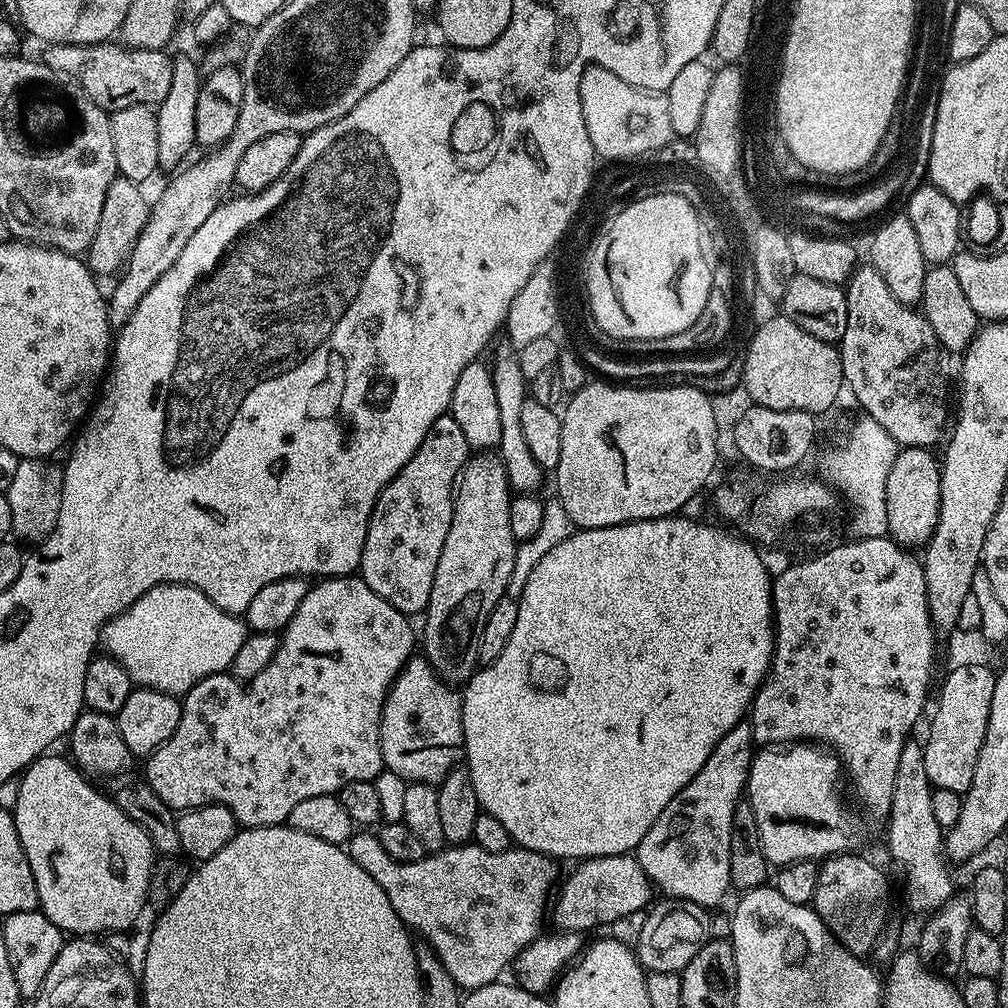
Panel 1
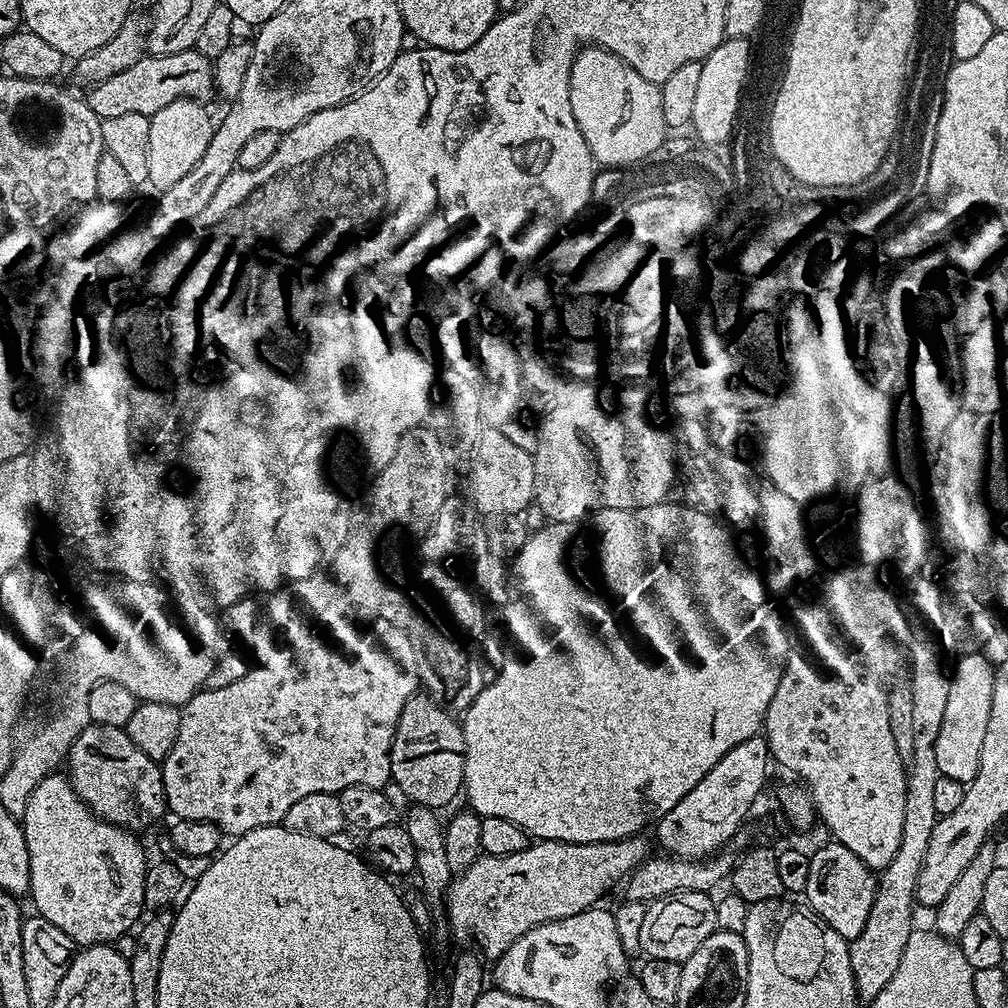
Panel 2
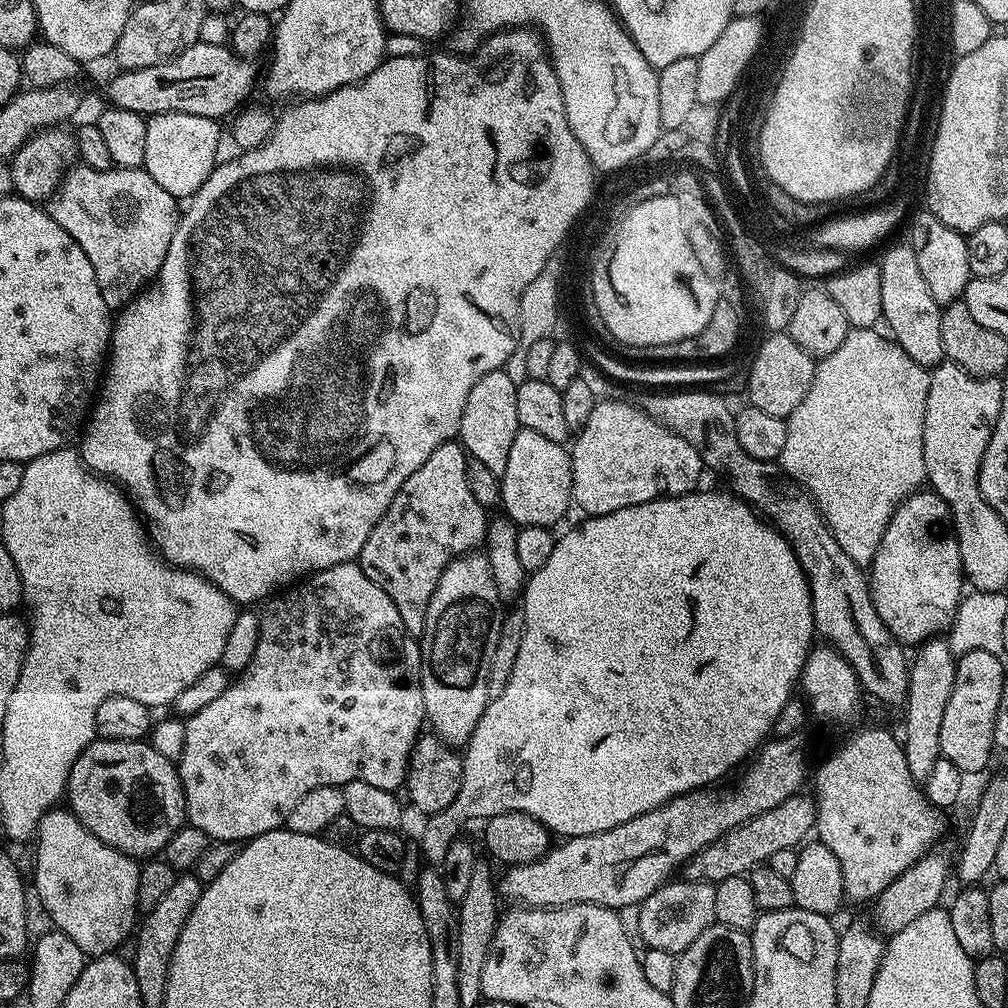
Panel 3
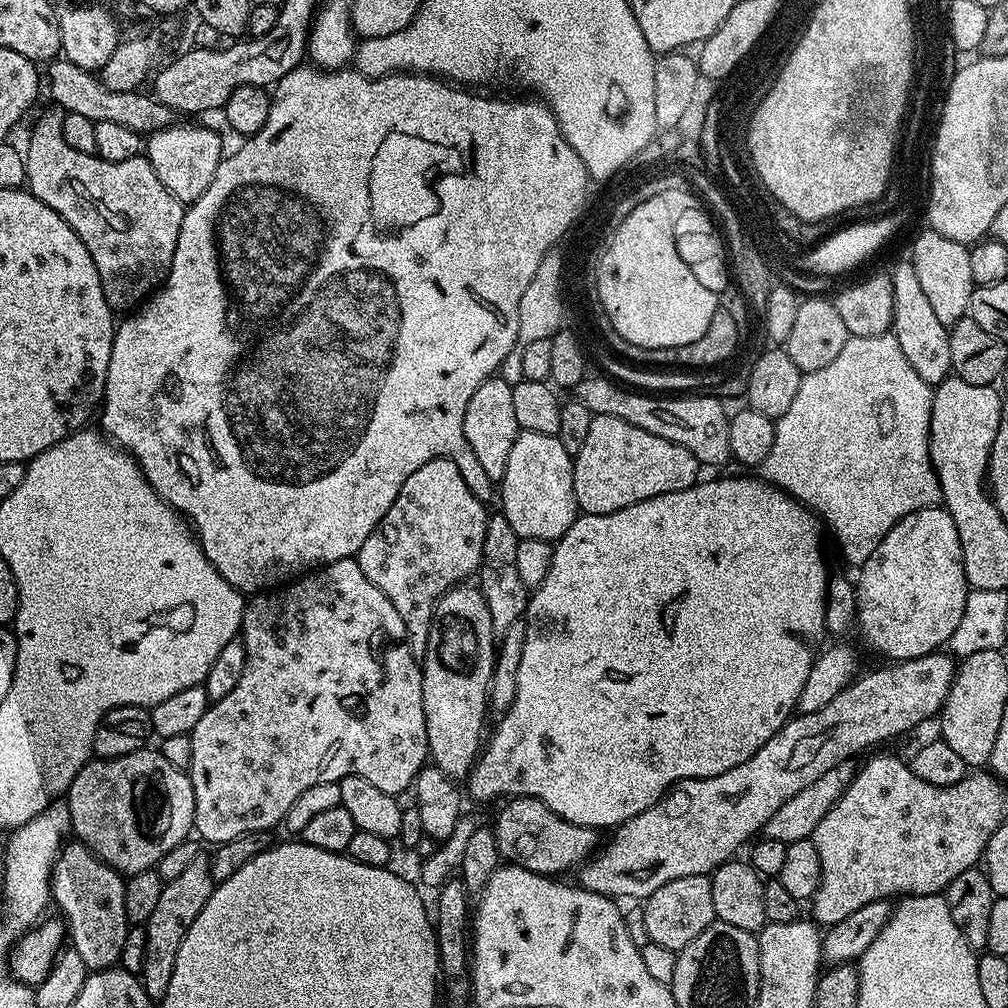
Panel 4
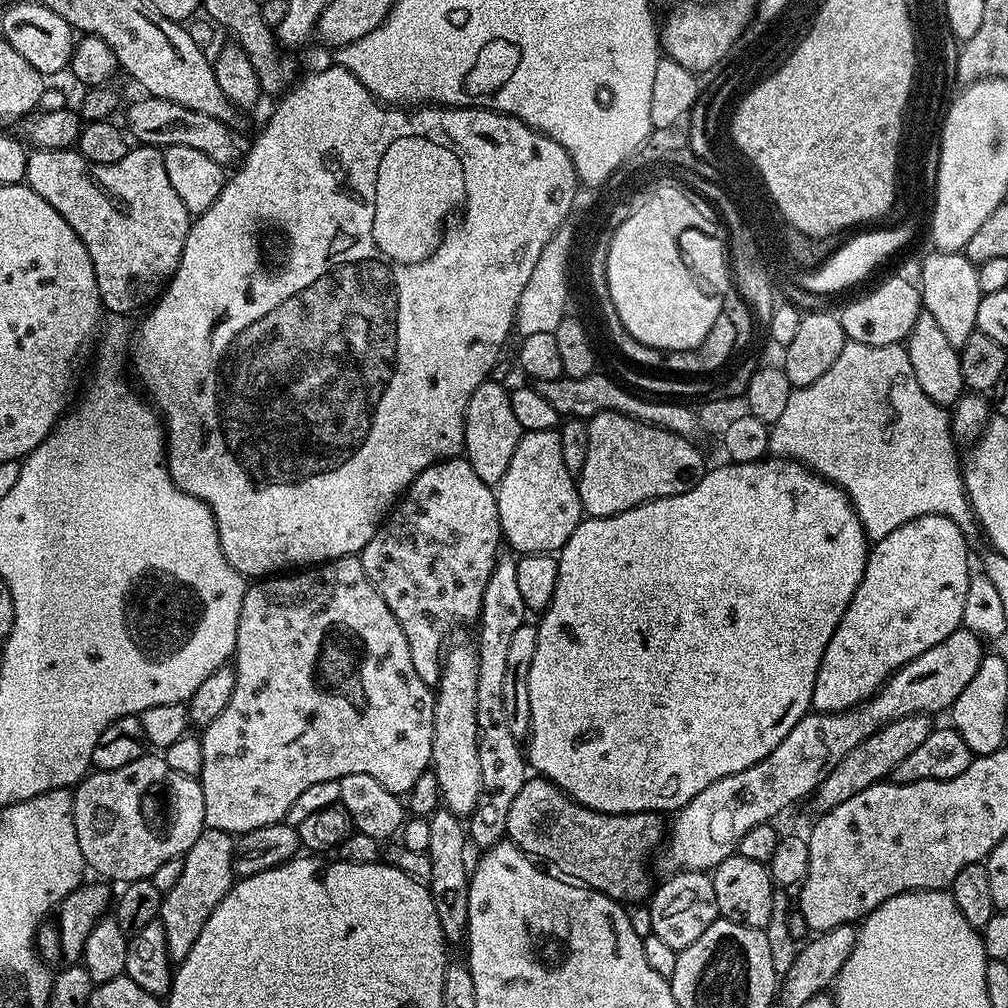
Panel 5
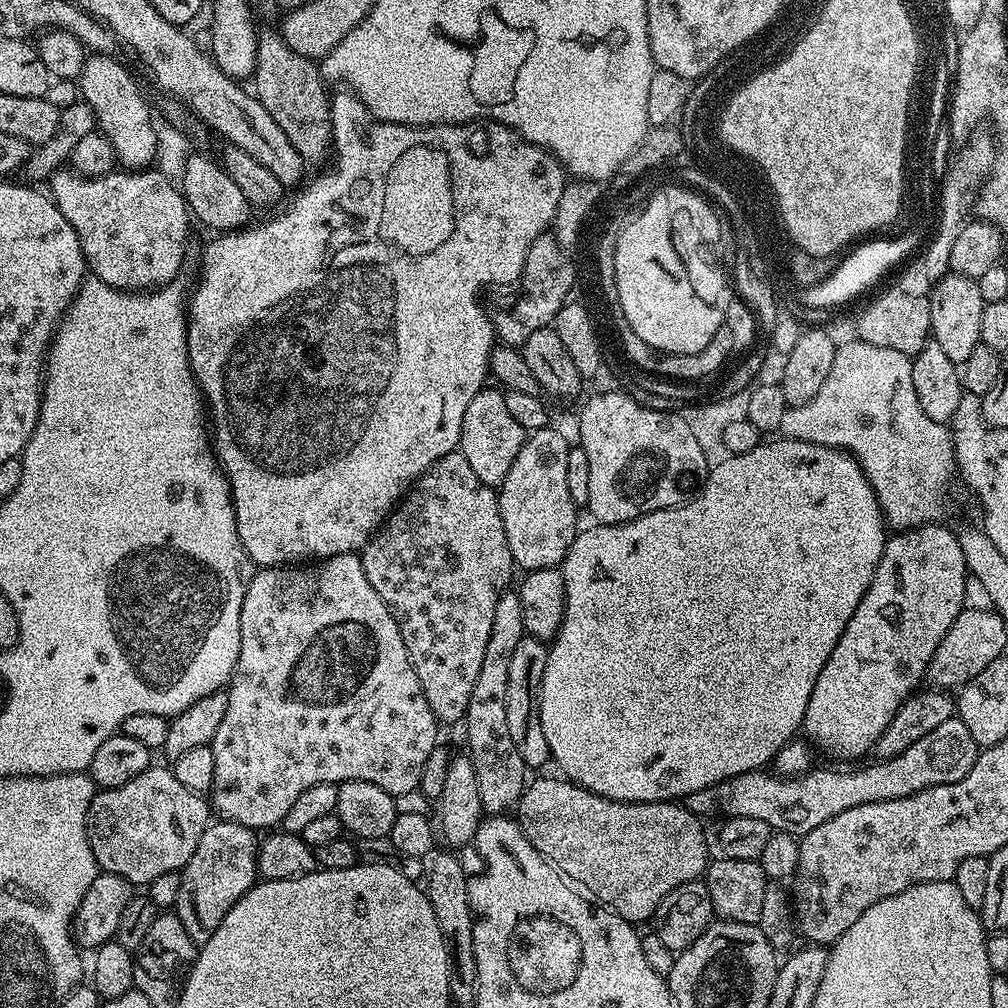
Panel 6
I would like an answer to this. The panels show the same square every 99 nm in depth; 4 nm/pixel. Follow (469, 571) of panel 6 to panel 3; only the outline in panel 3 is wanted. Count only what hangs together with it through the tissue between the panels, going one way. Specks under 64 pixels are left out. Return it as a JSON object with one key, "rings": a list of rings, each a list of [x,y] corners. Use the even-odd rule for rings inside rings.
{"rings":[[[449,442],[438,446],[410,478],[398,490],[398,494],[390,502],[386,514],[370,530],[366,538],[366,546],[362,546],[358,563],[360,568],[398,606],[398,614],[402,614],[402,626],[411,636],[420,637],[424,632],[426,622],[426,610],[430,606],[430,598],[438,586],[438,578],[446,570],[446,566],[458,556],[463,556],[473,550],[479,549],[484,543],[484,531],[488,528],[489,517],[484,516],[485,505],[470,494],[468,485],[468,461],[469,457],[464,451],[463,444],[459,442]]]}

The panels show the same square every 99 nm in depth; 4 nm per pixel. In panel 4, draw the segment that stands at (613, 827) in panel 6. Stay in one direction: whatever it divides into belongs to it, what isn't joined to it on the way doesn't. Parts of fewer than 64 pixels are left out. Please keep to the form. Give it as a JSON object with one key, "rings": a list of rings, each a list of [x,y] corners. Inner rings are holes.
{"rings":[[[514,796],[505,804],[508,805],[496,816],[496,824],[491,825],[496,845],[505,861],[522,866],[540,876],[556,878],[559,877],[559,872],[568,872],[571,868],[572,871],[579,869],[580,865],[597,851],[597,829],[578,826],[574,822],[566,822],[566,818],[554,814],[554,810],[550,810],[550,806],[546,806],[538,798],[533,796]]]}

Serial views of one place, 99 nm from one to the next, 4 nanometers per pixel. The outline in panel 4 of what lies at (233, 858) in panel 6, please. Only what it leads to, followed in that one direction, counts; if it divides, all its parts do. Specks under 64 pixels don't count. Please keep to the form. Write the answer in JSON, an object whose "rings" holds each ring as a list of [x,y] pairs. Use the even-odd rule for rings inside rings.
{"rings":[[[201,854],[190,862],[189,868],[179,878],[167,881],[162,890],[162,898],[158,898],[158,906],[154,914],[150,914],[147,925],[144,928],[144,966],[138,975],[144,985],[146,994],[159,1002],[164,999],[166,986],[170,986],[170,974],[174,974],[174,962],[178,958],[178,946],[182,946],[182,938],[186,930],[202,914],[202,906],[210,898],[214,887],[211,876],[209,857]]]}

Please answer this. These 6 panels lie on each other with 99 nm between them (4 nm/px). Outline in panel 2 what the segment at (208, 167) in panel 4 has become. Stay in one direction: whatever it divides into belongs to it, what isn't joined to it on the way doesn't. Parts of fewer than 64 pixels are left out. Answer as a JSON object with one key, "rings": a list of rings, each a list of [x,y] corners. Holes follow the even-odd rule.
{"rings":[[[184,97],[175,99],[169,106],[149,117],[151,124],[147,183],[152,184],[156,188],[155,191],[161,192],[174,186],[174,183],[184,178],[205,154],[215,128],[214,118],[212,120],[205,108],[207,107],[199,101]]]}

